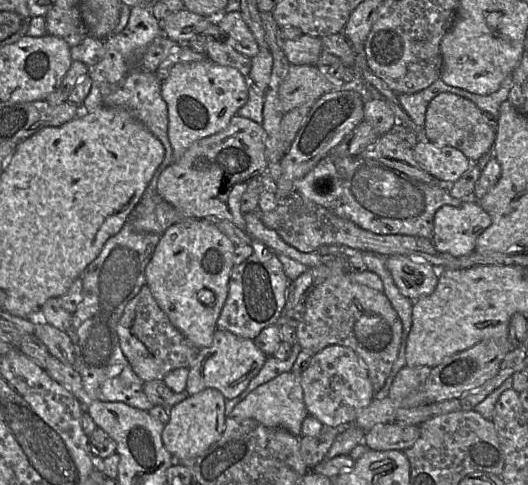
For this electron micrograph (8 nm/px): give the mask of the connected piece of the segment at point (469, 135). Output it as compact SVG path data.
M444 92L433 98L427 107L422 137L437 145L454 147L463 152L471 162L476 162L492 150L496 129L474 102L462 96Z

